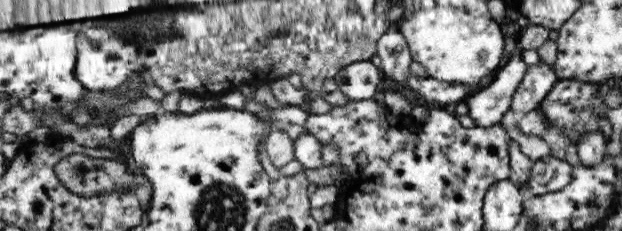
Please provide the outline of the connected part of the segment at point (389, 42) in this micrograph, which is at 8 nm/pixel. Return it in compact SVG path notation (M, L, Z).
M390 28L377 40L377 55L380 56L383 77L392 81L407 81L408 65L412 61L411 52L400 30Z

